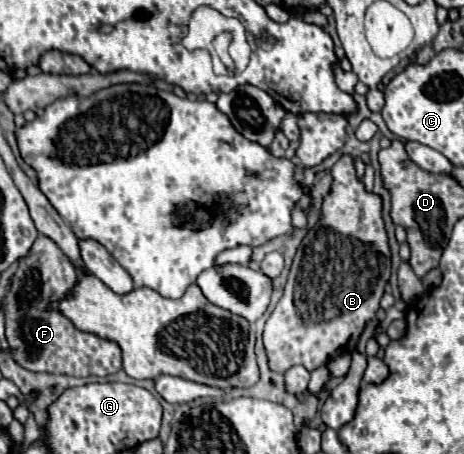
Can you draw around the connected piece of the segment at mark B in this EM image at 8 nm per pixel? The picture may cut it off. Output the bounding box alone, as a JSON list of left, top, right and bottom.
[263,155,391,373]

